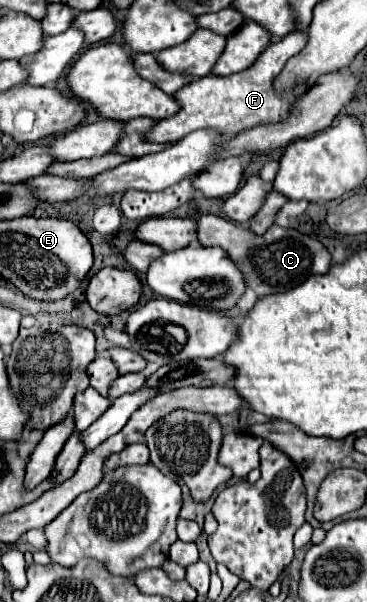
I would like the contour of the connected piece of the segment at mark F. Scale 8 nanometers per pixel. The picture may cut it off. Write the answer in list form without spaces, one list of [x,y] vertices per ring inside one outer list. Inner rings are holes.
[[[297,31],[289,33],[283,39],[271,43],[249,69],[231,73],[227,77],[205,75],[199,79],[193,79],[193,83],[181,87],[173,95],[177,97],[175,101],[181,103],[181,109],[173,117],[155,123],[143,135],[143,139],[149,143],[175,143],[187,133],[197,129],[213,129],[221,137],[233,137],[257,125],[277,123],[285,119],[289,115],[289,105],[293,103],[295,93],[293,91],[287,91],[283,95],[275,93],[273,79],[283,71],[289,57],[297,55],[305,47],[305,41],[307,41],[307,33],[297,33]]]

